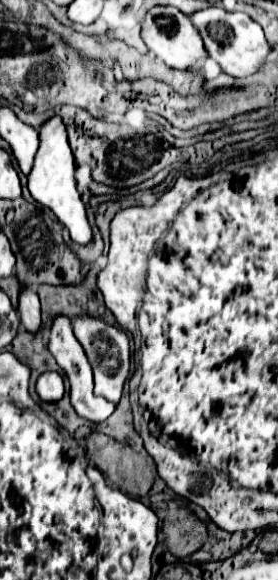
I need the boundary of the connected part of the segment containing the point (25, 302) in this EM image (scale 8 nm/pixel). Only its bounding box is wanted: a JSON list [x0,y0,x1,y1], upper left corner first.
[19,287,41,331]

